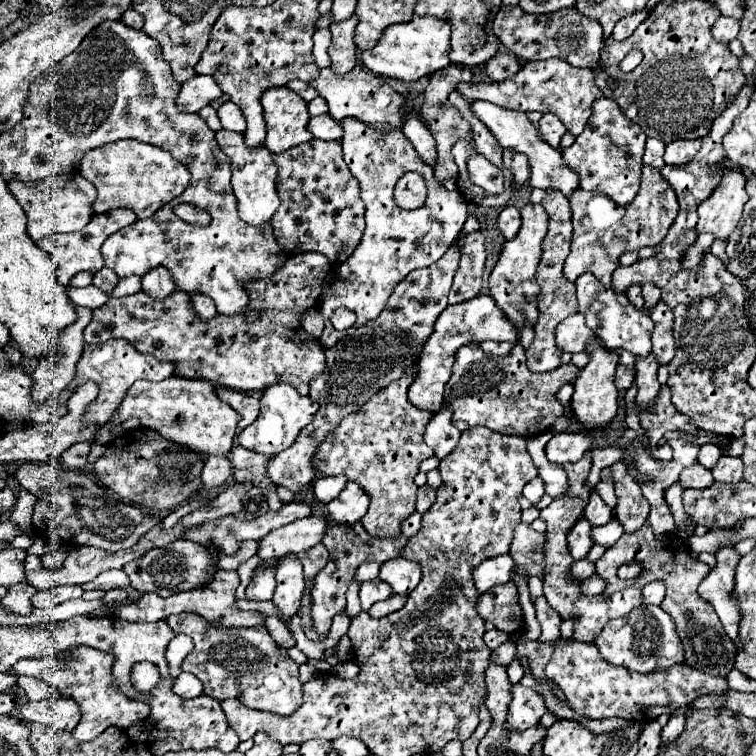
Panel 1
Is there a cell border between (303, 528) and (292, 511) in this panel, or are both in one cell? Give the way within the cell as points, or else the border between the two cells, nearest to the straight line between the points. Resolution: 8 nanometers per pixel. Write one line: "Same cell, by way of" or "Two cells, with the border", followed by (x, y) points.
Two cells, with the border (258, 541), (270, 533), (270, 531), (274, 531), (274, 529), (279, 529), (298, 519), (305, 519), (313, 515)

